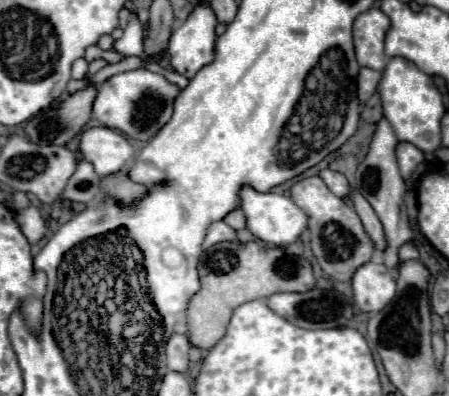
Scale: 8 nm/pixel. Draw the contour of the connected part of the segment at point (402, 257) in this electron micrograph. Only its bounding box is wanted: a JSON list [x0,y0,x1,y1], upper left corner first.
[399,241,419,261]

